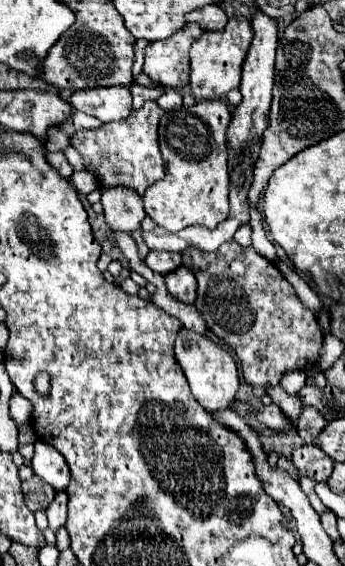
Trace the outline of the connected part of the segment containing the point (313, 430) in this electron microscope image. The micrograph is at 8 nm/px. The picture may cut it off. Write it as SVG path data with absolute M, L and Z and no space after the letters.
M305 407L303 409L303 415L299 417L299 427L297 427L297 433L299 437L307 443L307 445L313 445L317 435L327 427L327 421L323 419L323 415L319 415L319 411L315 411L313 407Z

